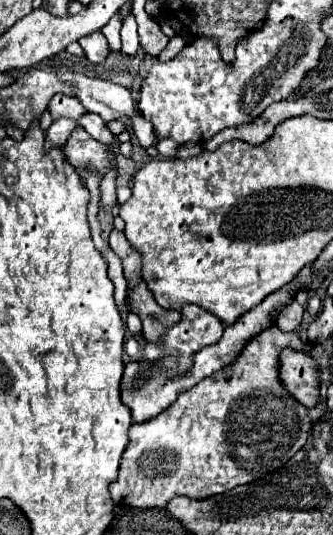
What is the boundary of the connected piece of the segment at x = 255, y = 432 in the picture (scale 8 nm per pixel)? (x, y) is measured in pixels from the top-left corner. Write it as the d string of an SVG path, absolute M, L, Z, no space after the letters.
M275 325L263 331L257 339L251 339L237 363L223 367L221 371L205 377L201 383L179 395L179 399L155 419L133 425L129 429L129 445L123 451L119 477L111 483L109 493L115 505L127 505L135 509L165 507L169 499L187 495L191 499L203 499L209 495L225 493L237 485L251 483L263 475L283 467L307 441L313 427L307 407L297 403L279 383L277 365L279 351L291 347L301 351L303 341L297 333L283 333Z

